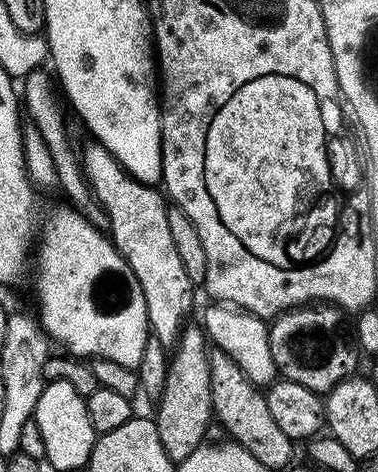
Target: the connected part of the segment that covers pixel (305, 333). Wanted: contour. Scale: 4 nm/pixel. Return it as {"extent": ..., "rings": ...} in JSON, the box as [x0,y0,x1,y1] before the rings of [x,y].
{"extent":[269,304,360,395],"rings":[[[307,304],[296,306],[293,310],[285,310],[269,323],[270,346],[272,360],[277,373],[296,384],[304,384],[304,388],[312,388],[312,392],[327,395],[330,389],[351,377],[358,369],[360,350],[355,343],[351,323],[346,323],[347,315],[337,306],[329,304]]]}

